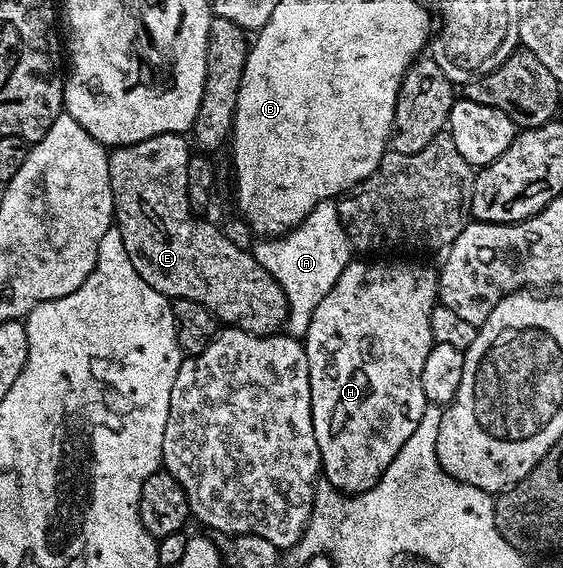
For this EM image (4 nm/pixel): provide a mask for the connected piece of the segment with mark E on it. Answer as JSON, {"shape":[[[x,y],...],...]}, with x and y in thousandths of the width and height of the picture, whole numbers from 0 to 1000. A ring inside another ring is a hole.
{"shape":[[[290,234],[275,241],[261,241],[261,248],[247,248],[240,255],[226,255],[224,259],[202,259],[194,266],[194,310],[197,312],[197,340],[201,342],[201,384],[204,398],[215,405],[218,431],[226,438],[226,452],[233,452],[233,467],[240,467],[240,481],[247,481],[247,488],[254,488],[254,495],[261,495],[261,502],[268,502],[268,509],[290,516],[295,526],[302,530],[309,526],[353,530],[353,537],[366,540],[385,560],[387,570],[423,576],[426,583],[437,583],[448,590],[494,588],[504,577],[506,560],[513,549],[513,532],[503,516],[503,509],[496,509],[488,488],[481,488],[481,481],[474,481],[474,474],[467,474],[467,467],[460,467],[460,460],[449,451],[448,440],[435,437],[433,442],[425,430],[412,428],[382,394],[362,393],[361,387],[364,386],[357,382],[346,384],[346,379],[334,364],[332,350],[332,290],[337,275],[337,246],[327,236],[313,238],[311,234]]]}

